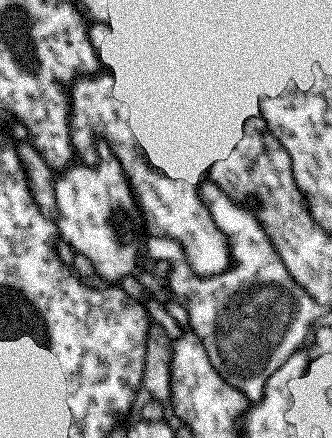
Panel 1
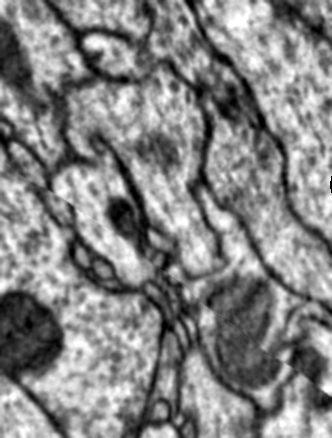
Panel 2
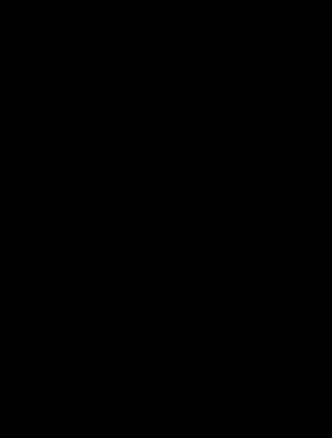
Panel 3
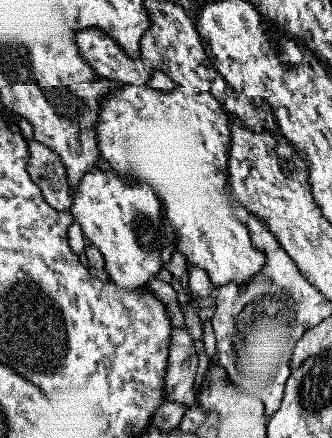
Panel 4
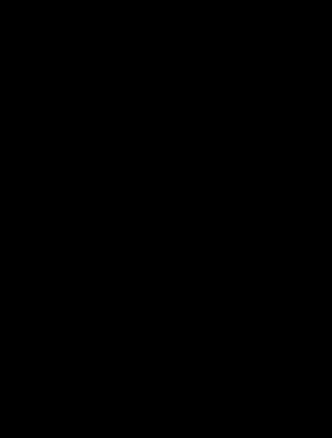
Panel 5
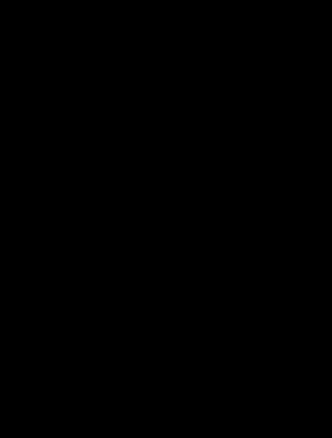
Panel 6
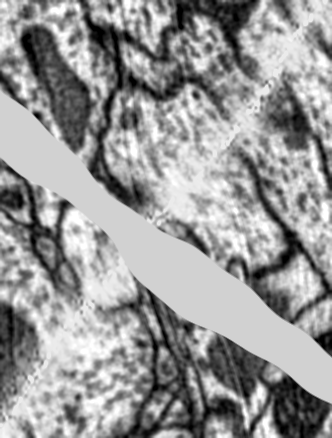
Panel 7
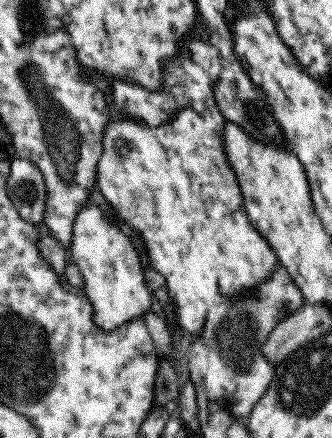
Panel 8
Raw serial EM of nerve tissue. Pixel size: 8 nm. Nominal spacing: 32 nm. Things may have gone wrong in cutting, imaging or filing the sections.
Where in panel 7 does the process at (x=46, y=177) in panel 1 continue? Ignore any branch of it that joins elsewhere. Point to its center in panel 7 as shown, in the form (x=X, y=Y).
(x=12, y=195)

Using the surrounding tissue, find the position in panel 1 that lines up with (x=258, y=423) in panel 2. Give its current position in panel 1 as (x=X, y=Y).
(x=249, y=419)

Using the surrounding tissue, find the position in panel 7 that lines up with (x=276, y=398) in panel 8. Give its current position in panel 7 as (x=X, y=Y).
(x=273, y=422)

